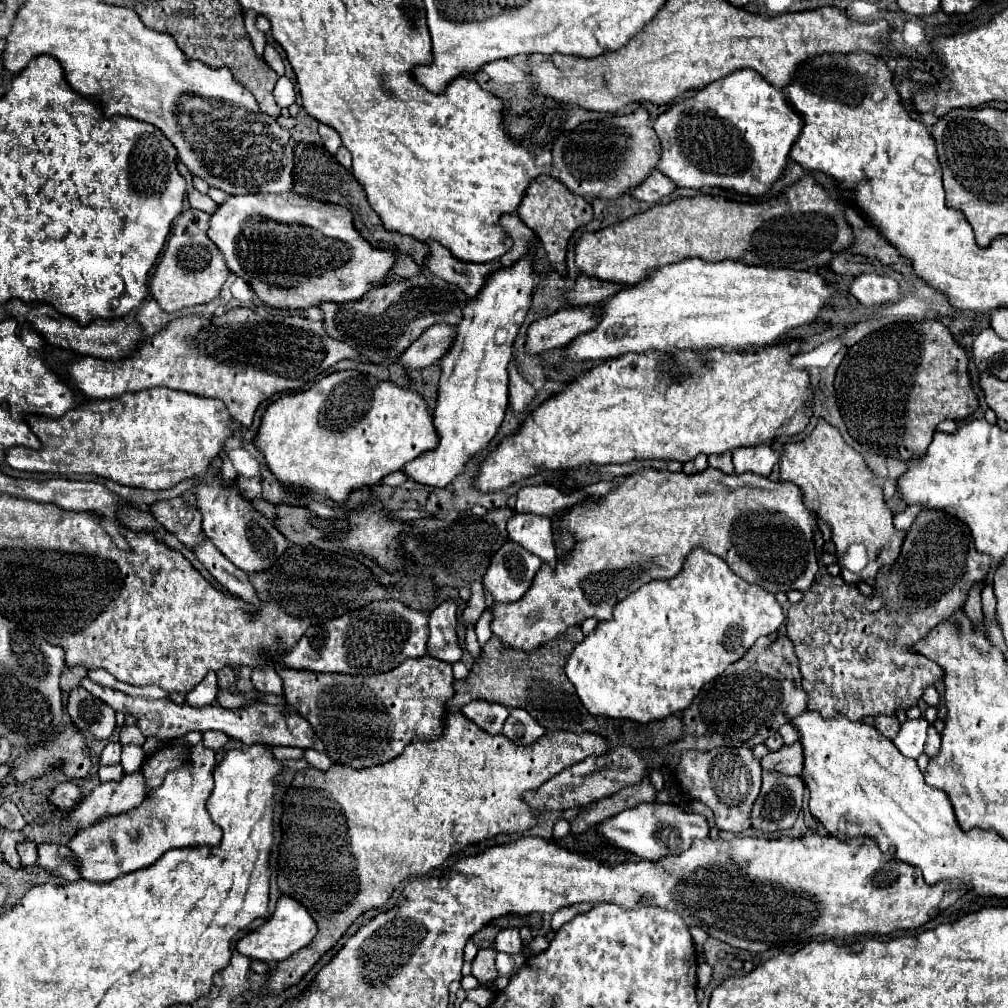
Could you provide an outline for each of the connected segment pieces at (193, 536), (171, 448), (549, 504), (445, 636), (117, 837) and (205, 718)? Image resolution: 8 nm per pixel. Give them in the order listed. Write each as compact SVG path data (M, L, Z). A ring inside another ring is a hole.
M182 498L154 502L150 506L150 512L186 548L190 548L190 544L198 544L198 536L204 536L202 516L200 516L198 508L188 506Z
M154 388L116 400L80 404L58 420L30 416L30 428L42 440L42 450L14 448L6 462L26 472L94 474L124 486L164 490L206 472L226 438L232 436L228 422L230 414L218 400Z
M599 481L570 492L560 492L552 486L526 486L518 492L516 512L552 518L552 514L556 514L558 510L570 508L586 500L587 495L605 496L616 487L616 484L614 481Z
M454 600L440 602L430 614L430 638L427 653L438 660L454 664L462 658L462 646L456 635L458 606Z
M196 744L190 752L190 764L192 768L170 772L170 776L166 776L162 782L162 788L158 788L158 792L154 792L154 796L144 800L138 808L120 816L110 816L104 822L78 832L68 842L72 854L80 860L82 878L92 882L110 882L134 870L148 868L172 848L216 848L220 844L222 830L210 820L204 808L206 798L212 792L212 770L216 766L216 754L214 750Z
M88 678L82 680L82 686L96 698L100 698L102 702L106 702L114 712L122 712L122 714L132 714L136 724L140 726L142 734L146 738L154 736L160 740L172 740L172 738L180 738L188 732L206 732L206 730L220 730L230 738L242 740L244 744L252 746L256 742L262 744L272 744L272 746L296 746L296 748L314 748L322 750L322 742L318 740L318 736L312 732L312 726L298 716L294 710L282 710L278 706L272 704L256 704L250 708L240 708L240 710L226 710L226 708L216 708L216 706L204 706L204 708L190 708L186 702L184 704L176 704L172 700L144 700L144 698L132 698L120 690L112 690L112 688L102 688L94 682L90 682Z

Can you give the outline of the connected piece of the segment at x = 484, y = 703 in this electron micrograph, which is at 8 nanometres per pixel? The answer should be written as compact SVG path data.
M472 700L470 704L462 708L462 714L474 720L474 724L478 724L484 732L500 734L502 724L508 718L508 708L496 702L488 702L488 700Z

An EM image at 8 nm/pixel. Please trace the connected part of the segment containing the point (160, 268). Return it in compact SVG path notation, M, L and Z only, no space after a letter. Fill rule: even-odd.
M194 208L184 210L174 220L172 236L162 252L162 260L158 262L154 278L150 282L150 292L152 292L154 300L170 314L178 312L182 308L190 308L190 306L198 306L198 304L206 304L206 302L214 300L220 294L220 290L230 274L222 252L206 236L208 222L210 222L210 216L204 212L198 212Z

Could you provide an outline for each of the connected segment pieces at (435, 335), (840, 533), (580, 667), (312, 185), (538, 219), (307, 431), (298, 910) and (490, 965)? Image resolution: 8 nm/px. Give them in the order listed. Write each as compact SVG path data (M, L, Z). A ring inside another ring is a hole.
M436 324L434 328L428 328L414 344L410 344L410 348L406 348L396 362L400 362L404 368L430 366L444 356L450 340L454 340L454 328L448 324Z
M824 418L818 420L816 428L806 440L784 446L784 454L780 458L780 480L794 482L804 492L806 506L818 512L822 522L832 526L832 540L840 560L850 544L860 542L866 546L868 574L864 570L854 574L840 564L842 578L848 584L858 584L862 580L870 582L882 566L894 564L904 542L904 534L898 532L892 524L892 512L886 506L882 494L882 480L878 478L878 482L870 482L874 480L874 474L866 468L864 458L854 448L850 448L842 440L840 432Z
M694 550L690 554L690 558L684 564L682 574L678 574L678 578L672 580L656 580L650 584L644 584L642 588L638 588L634 594L630 594L626 600L622 600L616 608L614 608L614 616L610 622L598 622L596 630L586 636L570 654L568 664L566 664L566 676L570 678L570 682L574 684L580 702L584 704L584 708L592 714L592 716L610 716L610 718L626 718L626 720L634 720L634 722L652 722L652 720L660 720L666 718L670 714L682 712L686 710L692 700L698 696L698 692L702 690L704 684L708 684L710 680L714 680L716 676L720 676L730 664L736 664L752 646L760 636L772 634L780 628L780 624L784 622L784 612L780 608L780 604L776 602L774 594L770 592L762 592L762 588L756 588L754 584L746 584L746 580L742 580L740 576L736 576L726 562L722 562L718 556L702 552L702 550Z
M296 142L296 148L294 148L294 170L292 170L292 178L294 178L294 186L292 186L292 192L300 194L300 196L312 196L316 200L322 200L322 202L330 202L330 204L340 204L344 208L348 208L354 216L354 226L358 228L358 232L374 246L374 248L380 248L380 250L390 250L394 254L410 254L418 266L424 264L424 258L426 258L426 252L428 252L428 246L424 242L418 242L416 238L408 238L404 234L398 234L398 232L388 232L384 230L378 214L370 208L368 200L366 200L366 194L364 194L364 188L362 184L350 174L350 170L346 170L340 162L336 166L336 158L326 152L326 150L318 150L314 148L314 144L308 144L308 142Z
M542 174L538 178L534 178L530 182L530 186L526 188L526 194L518 206L518 216L524 220L524 224L528 228L532 228L536 232L536 236L540 238L550 264L560 272L566 274L566 244L572 236L572 232L584 224L588 224L592 220L592 206L580 198L574 196L558 178L550 176L550 174Z
M350 370L334 372L306 392L284 394L272 402L262 414L254 446L264 456L268 470L286 490L320 494L334 504L344 504L356 488L372 488L380 484L384 476L404 468L404 464L422 452L434 450L438 446L436 440L438 436L434 432L432 418L424 400L416 392L404 390L392 382L380 382L370 374Z
M282 896L276 904L276 912L268 918L268 922L262 924L260 928L256 928L254 932L250 932L248 936L244 936L236 944L236 948L242 956L246 956L250 960L262 960L266 964L276 964L276 962L290 958L300 948L308 946L316 934L318 934L318 926L312 920L310 912L292 896Z
M488 946L488 948L480 948L476 958L472 960L472 976L478 978L478 982L490 982L496 980L496 968L494 968L494 960L496 960L496 948Z

